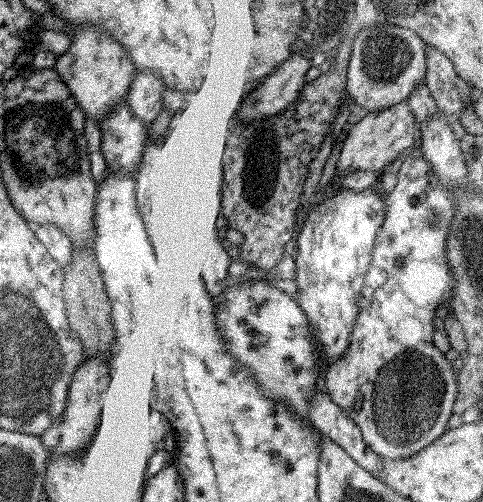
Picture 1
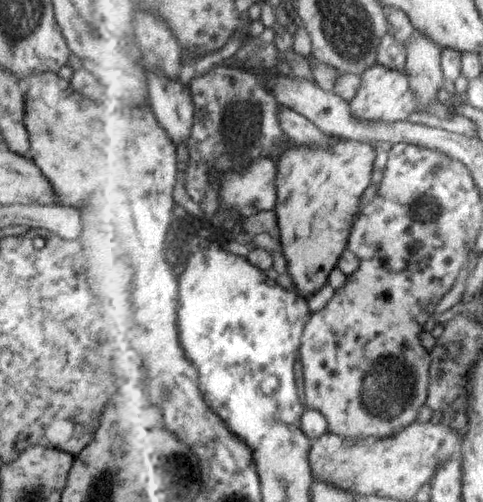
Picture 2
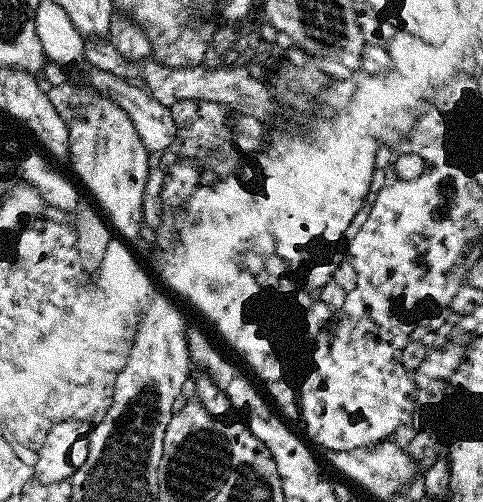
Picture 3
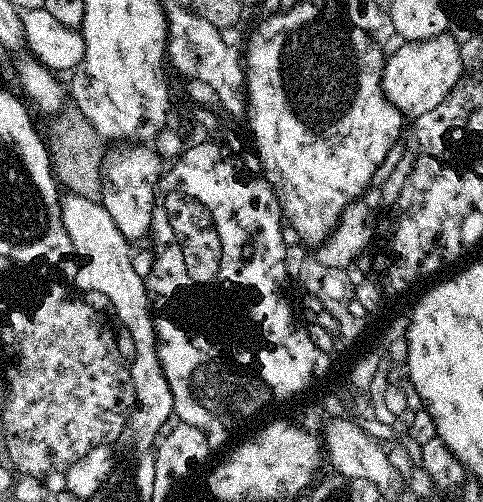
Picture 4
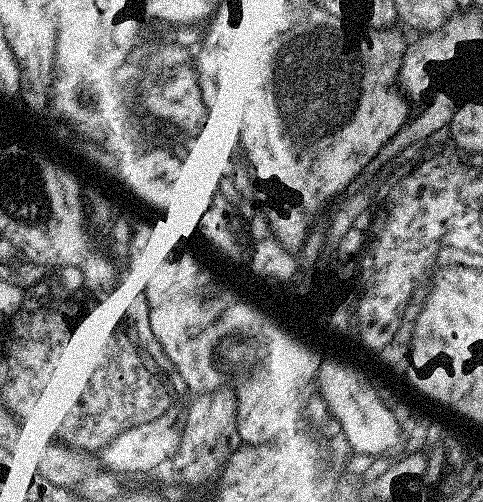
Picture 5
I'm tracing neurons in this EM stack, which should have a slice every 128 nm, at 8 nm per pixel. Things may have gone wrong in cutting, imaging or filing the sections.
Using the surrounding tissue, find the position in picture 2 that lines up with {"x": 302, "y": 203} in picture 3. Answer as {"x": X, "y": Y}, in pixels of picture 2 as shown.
{"x": 306, "y": 194}

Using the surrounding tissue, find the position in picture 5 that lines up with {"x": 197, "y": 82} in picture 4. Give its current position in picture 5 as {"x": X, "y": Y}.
{"x": 165, "y": 83}

